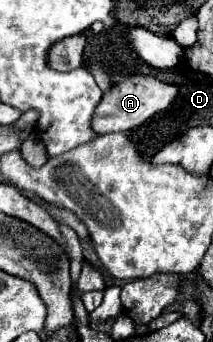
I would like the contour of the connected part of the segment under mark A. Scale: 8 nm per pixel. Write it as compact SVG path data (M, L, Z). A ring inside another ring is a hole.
M127 75L123 81L115 83L109 93L103 95L99 107L95 109L91 127L99 135L135 129L143 125L147 119L151 119L155 113L165 111L175 97L177 97L177 87L171 83L163 83L151 75Z

